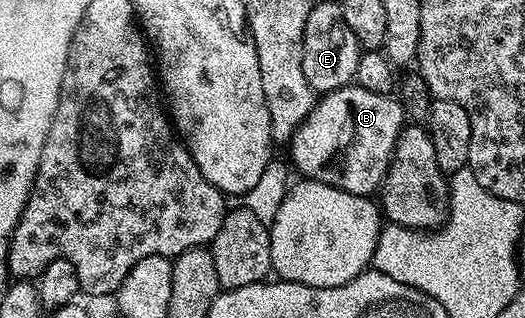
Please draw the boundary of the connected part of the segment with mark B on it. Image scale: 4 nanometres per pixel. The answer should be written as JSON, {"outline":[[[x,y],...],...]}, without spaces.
{"outline":[[[357,85],[325,92],[290,139],[290,159],[299,171],[299,176],[339,187],[348,193],[373,196],[381,188],[390,159],[394,156],[394,146],[404,126],[402,115],[404,116],[404,107],[397,98],[368,93],[368,89]]]}

